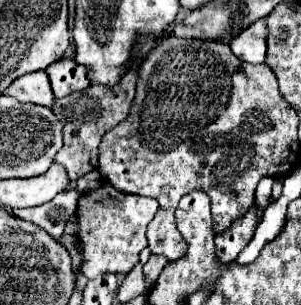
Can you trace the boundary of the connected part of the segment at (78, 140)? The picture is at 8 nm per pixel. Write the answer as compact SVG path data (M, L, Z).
M144 39L136 49L134 49L134 59L132 59L132 67L128 69L128 73L122 77L122 81L116 87L104 87L104 85L90 85L86 91L68 95L64 99L54 101L52 111L64 121L64 147L56 153L56 163L64 165L70 177L70 187L76 187L76 181L80 177L84 177L86 173L94 171L98 167L98 145L100 139L112 129L116 127L130 111L132 99L134 99L134 91L136 91L136 79L138 79L138 67L140 63L148 57L148 53L156 47L160 39Z

